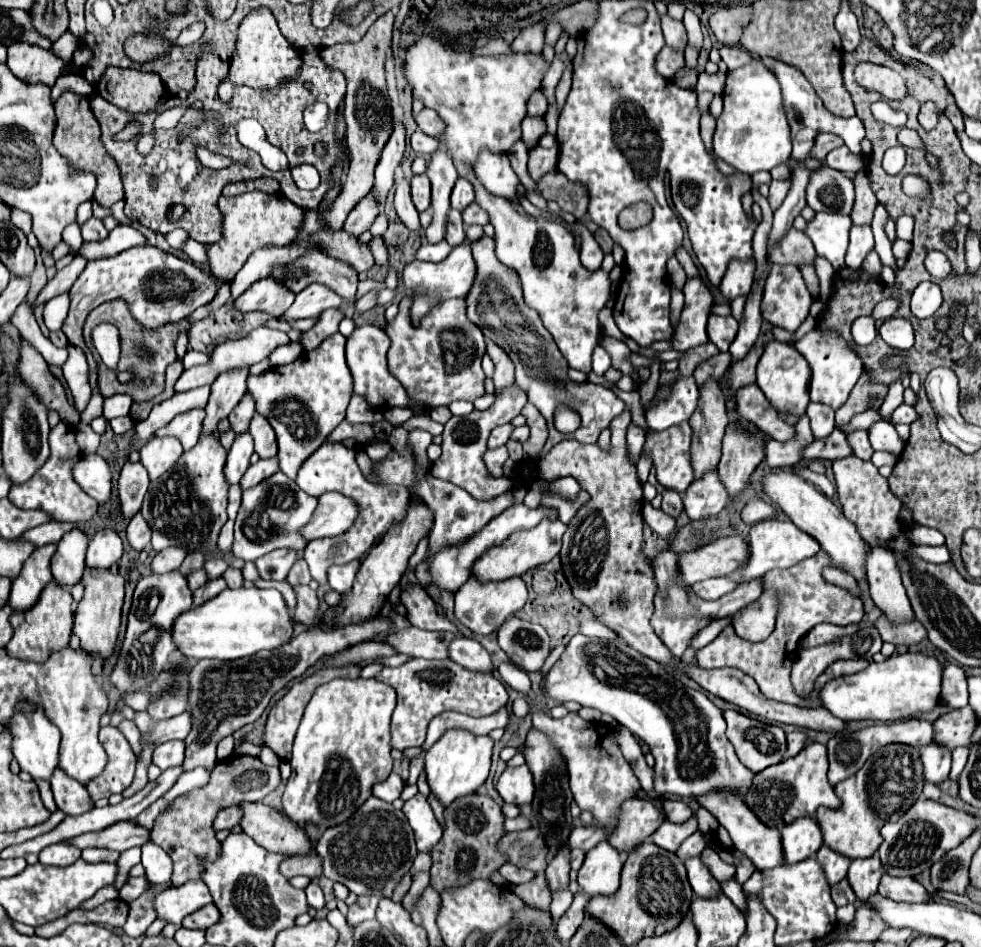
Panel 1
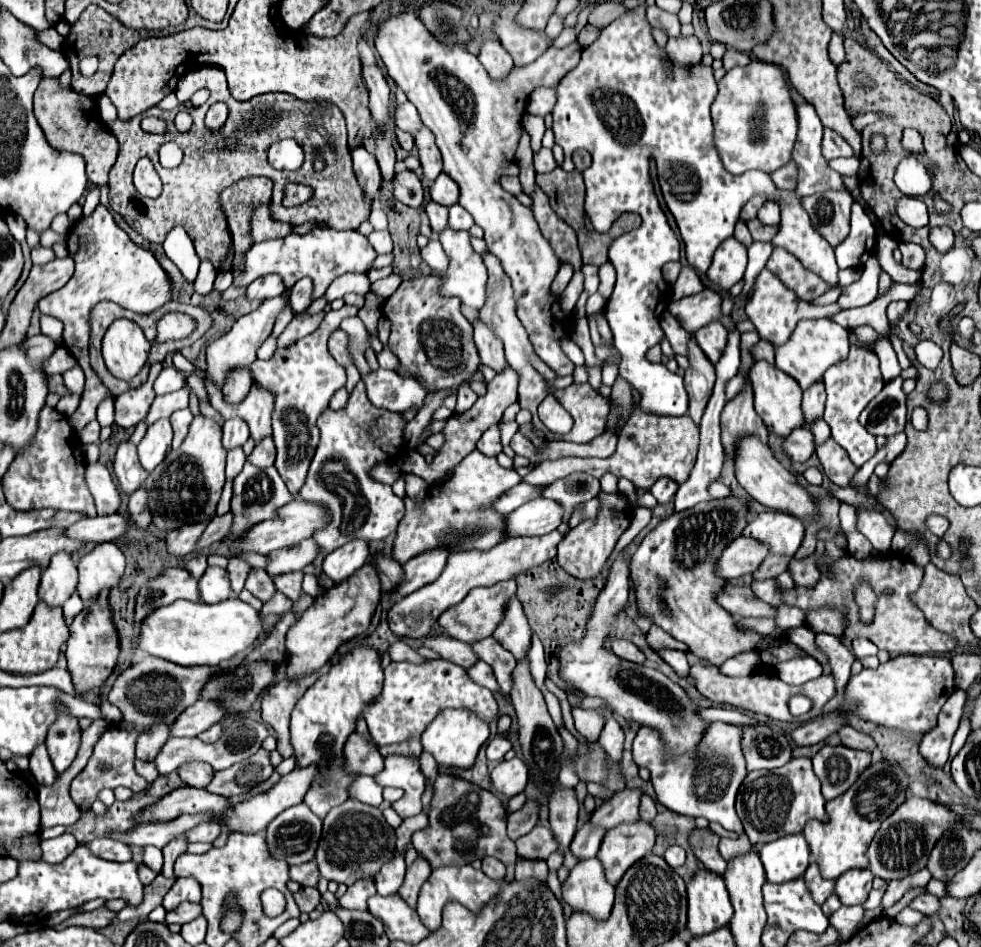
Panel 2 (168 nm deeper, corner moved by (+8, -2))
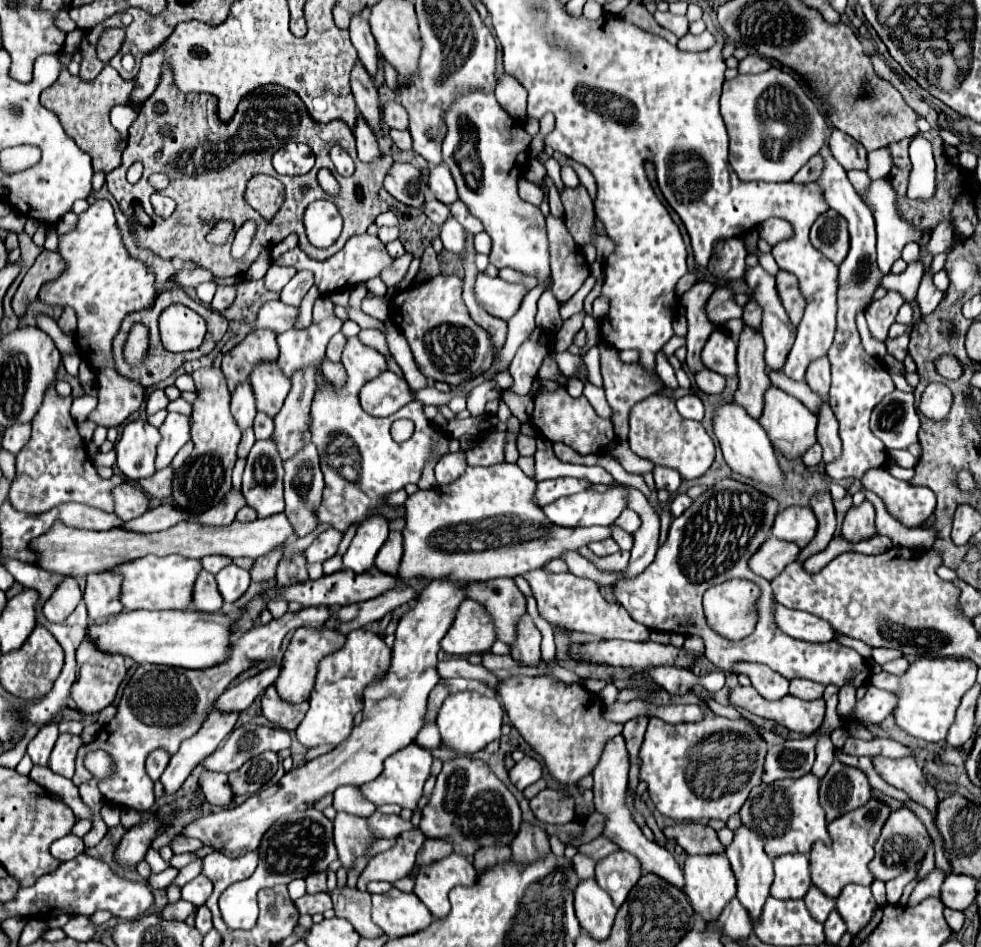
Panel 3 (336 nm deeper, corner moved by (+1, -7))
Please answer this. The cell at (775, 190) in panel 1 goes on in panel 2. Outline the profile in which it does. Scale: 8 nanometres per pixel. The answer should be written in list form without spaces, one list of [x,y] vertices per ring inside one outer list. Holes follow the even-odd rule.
[[[772,201],[764,203],[762,209],[758,211],[758,219],[764,225],[778,225],[780,223],[780,207],[776,203],[772,203]]]

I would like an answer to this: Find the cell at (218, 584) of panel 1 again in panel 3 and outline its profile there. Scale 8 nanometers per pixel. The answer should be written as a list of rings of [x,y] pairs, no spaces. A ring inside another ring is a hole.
[[[233,564],[225,566],[215,576],[215,580],[217,580],[217,588],[219,588],[223,602],[229,602],[229,604],[239,600],[249,588],[249,572],[243,568],[237,568]]]

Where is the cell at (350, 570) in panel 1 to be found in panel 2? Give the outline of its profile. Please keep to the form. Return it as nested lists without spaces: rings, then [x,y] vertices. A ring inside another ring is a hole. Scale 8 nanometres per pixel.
[[[350,541],[348,545],[342,545],[340,549],[336,549],[336,553],[330,553],[324,559],[324,575],[334,583],[340,583],[356,573],[364,563],[368,563],[368,557],[368,541]]]

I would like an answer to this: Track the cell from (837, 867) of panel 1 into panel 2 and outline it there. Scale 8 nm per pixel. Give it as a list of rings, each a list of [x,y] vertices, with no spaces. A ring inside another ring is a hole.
[[[812,861],[808,871],[804,873],[804,883],[808,885],[808,891],[812,893],[812,899],[822,905],[832,893],[834,893],[834,881],[828,881],[828,879],[822,879],[820,871],[818,871],[818,865]]]

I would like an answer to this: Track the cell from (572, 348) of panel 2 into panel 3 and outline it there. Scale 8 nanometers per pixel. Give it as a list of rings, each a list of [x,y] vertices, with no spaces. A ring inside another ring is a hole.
[[[579,312],[579,314],[575,314],[575,316],[571,316],[569,320],[563,322],[561,330],[557,332],[557,342],[555,342],[555,350],[557,352],[569,350],[569,346],[573,344],[575,334],[583,328],[583,316],[585,316],[585,312]]]

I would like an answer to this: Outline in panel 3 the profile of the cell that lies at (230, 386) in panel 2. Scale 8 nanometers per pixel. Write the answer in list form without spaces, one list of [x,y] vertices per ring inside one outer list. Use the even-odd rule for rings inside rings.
[[[259,330],[259,334],[249,334],[241,344],[223,356],[221,370],[231,394],[239,384],[249,380],[255,366],[275,362],[279,354],[275,338],[277,336],[271,334],[271,330]]]

